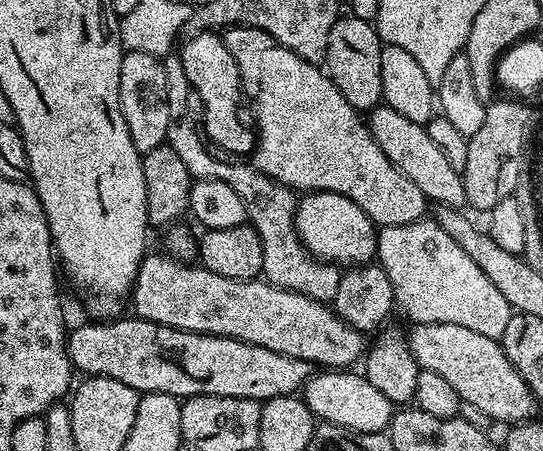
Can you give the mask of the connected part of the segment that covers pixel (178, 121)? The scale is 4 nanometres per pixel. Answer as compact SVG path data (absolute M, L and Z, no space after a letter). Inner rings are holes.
M169 55L164 58L167 71L167 103L169 104L169 136L167 143L183 159L189 176L202 181L203 179L219 179L231 187L235 187L235 195L243 199L248 220L257 230L263 243L263 277L270 285L286 289L299 295L313 297L322 303L334 300L339 291L339 283L342 272L336 265L330 265L328 261L319 261L312 257L305 249L305 244L299 239L295 227L295 215L297 214L298 194L287 185L280 185L277 181L260 173L252 164L232 165L229 161L220 161L212 157L205 150L206 142L202 134L185 118L185 108L189 105L191 88L187 76L183 71L183 63L180 56Z

